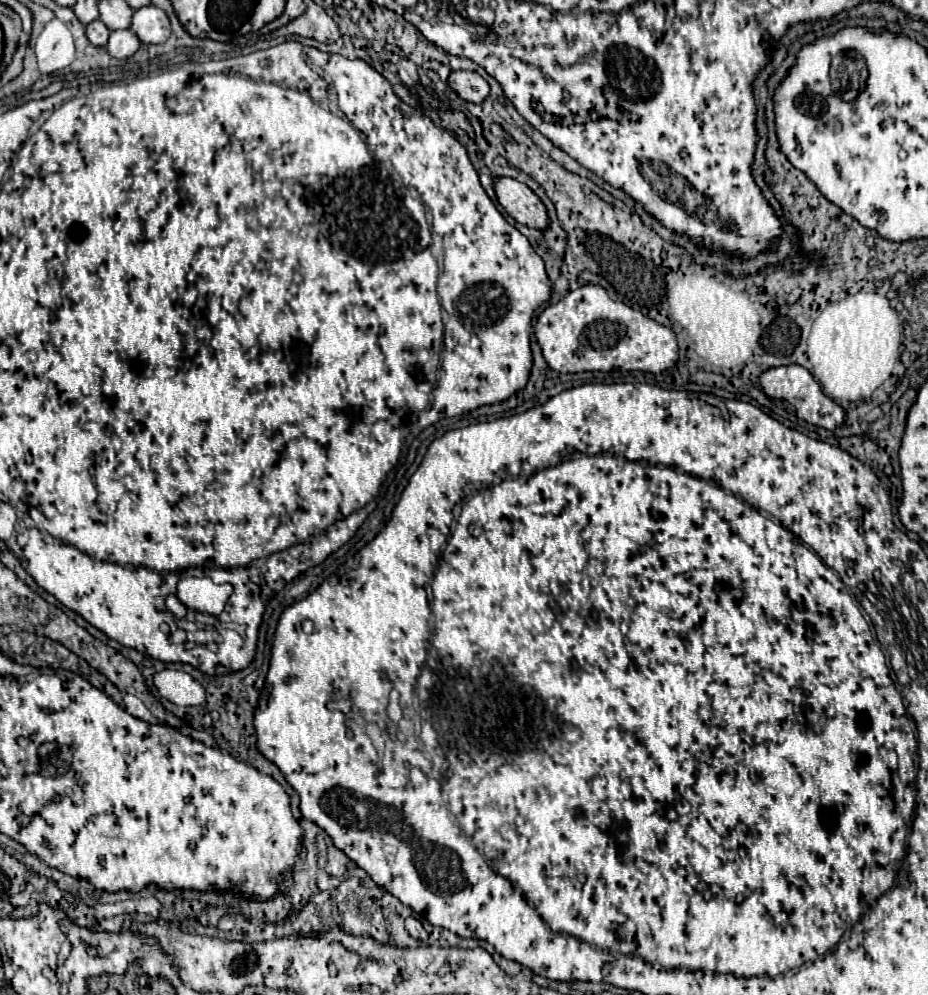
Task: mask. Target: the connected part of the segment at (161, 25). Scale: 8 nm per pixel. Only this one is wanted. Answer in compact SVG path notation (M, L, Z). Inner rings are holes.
M150 4L134 12L132 30L144 44L162 44L170 36L170 20L162 8Z

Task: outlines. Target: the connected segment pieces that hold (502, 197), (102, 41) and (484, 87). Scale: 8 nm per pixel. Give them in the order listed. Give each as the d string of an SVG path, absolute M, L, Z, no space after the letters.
M496 178L494 190L502 208L516 222L526 224L536 230L546 230L550 226L546 206L526 184L514 178Z
M94 20L86 26L86 36L94 46L106 46L110 30L106 28L106 24L102 24L102 20Z
M468 70L452 72L448 78L448 84L460 98L472 104L482 104L484 98L490 94L488 82L478 72L468 72Z

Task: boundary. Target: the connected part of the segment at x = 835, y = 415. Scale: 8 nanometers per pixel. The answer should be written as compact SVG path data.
M798 364L766 370L760 376L760 386L766 392L766 396L772 398L778 406L784 406L788 412L796 414L798 418L802 418L802 420L806 420L810 424L822 426L826 430L834 430L834 428L846 424L846 410L840 404L836 404L832 398L828 398L822 392L820 384L812 378L812 374L806 368L798 366Z

